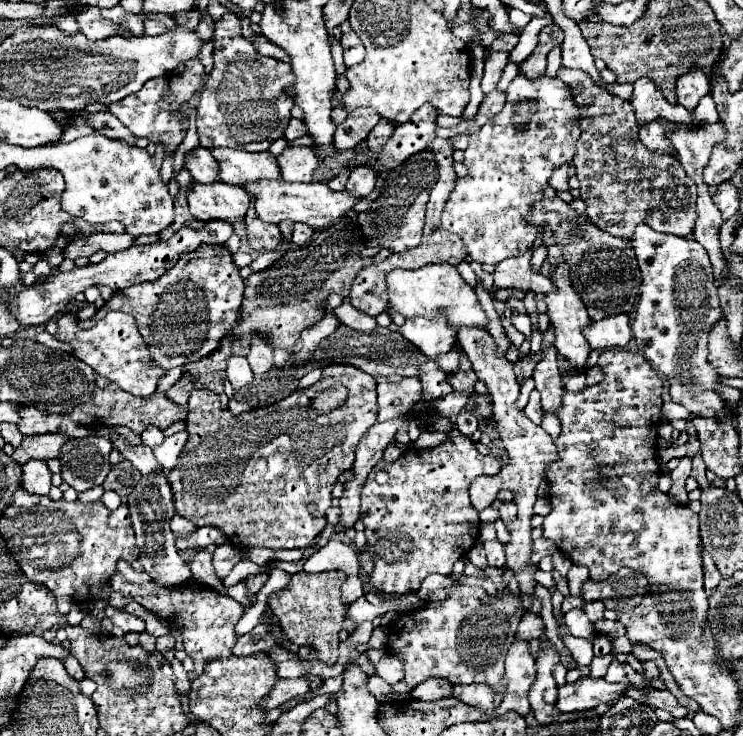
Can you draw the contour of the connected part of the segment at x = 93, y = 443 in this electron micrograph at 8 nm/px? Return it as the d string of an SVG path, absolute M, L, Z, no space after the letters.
M94 433L68 441L58 455L64 483L76 491L88 491L96 485L102 485L112 469L108 461L110 451L112 443L106 437Z

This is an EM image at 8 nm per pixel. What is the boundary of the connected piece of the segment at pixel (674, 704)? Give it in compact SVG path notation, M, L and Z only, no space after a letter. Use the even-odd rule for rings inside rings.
M650 691L650 693L642 695L642 697L638 699L638 703L650 705L650 707L654 707L654 709L664 709L664 711L668 711L672 717L676 717L676 719L682 719L682 717L688 715L688 709L682 707L670 691Z

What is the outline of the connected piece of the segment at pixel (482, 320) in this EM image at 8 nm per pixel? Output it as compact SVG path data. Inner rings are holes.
M438 263L438 265L428 265L420 269L396 269L390 271L388 277L388 305L394 307L398 313L404 317L414 317L422 315L426 319L434 319L438 311L446 315L446 321L450 327L460 329L460 327L488 327L488 317L482 311L474 287L464 283L460 273L456 271L454 265L448 263Z

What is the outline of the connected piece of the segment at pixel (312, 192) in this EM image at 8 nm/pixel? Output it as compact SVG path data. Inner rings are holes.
M282 179L276 181L256 181L256 183L246 183L244 189L254 197L254 207L256 207L256 215L260 219L264 219L266 223L280 223L284 219L292 219L292 221L300 221L306 223L308 227L320 231L324 229L328 223L340 219L348 209L352 209L356 205L358 199L354 199L352 195L348 195L346 191L334 193L328 189L328 185L324 183L286 183Z

